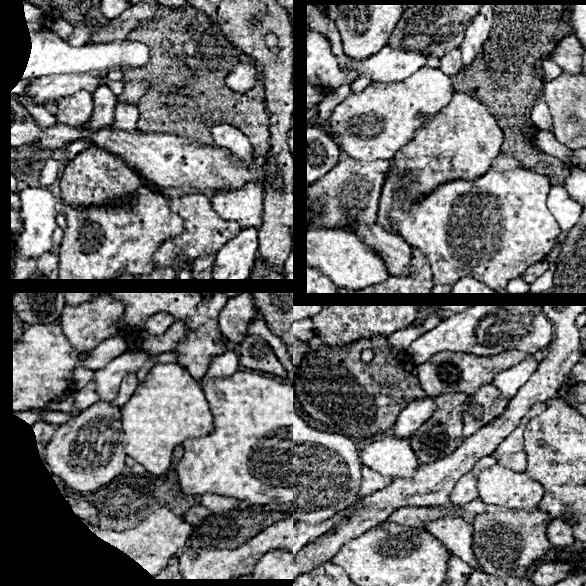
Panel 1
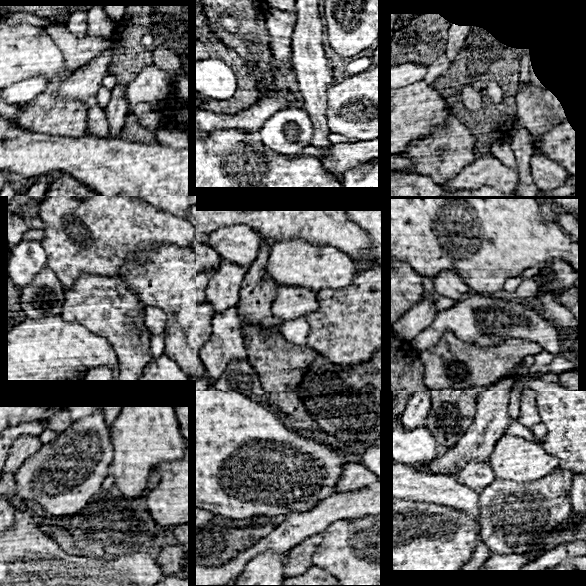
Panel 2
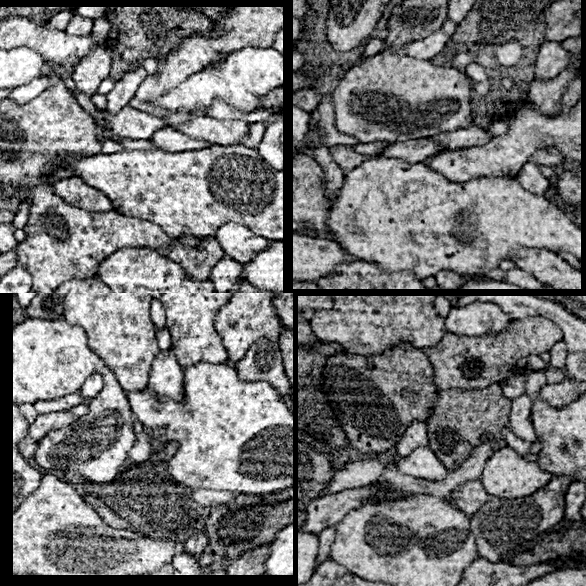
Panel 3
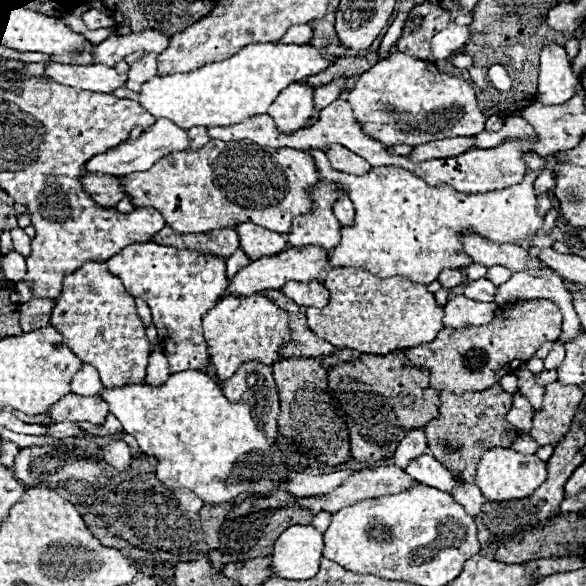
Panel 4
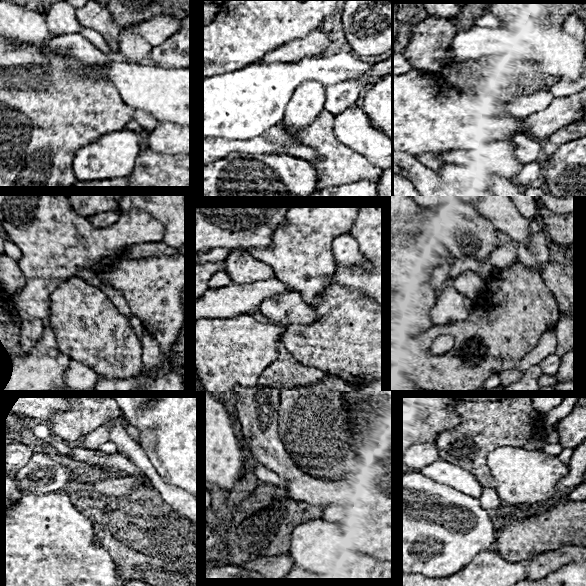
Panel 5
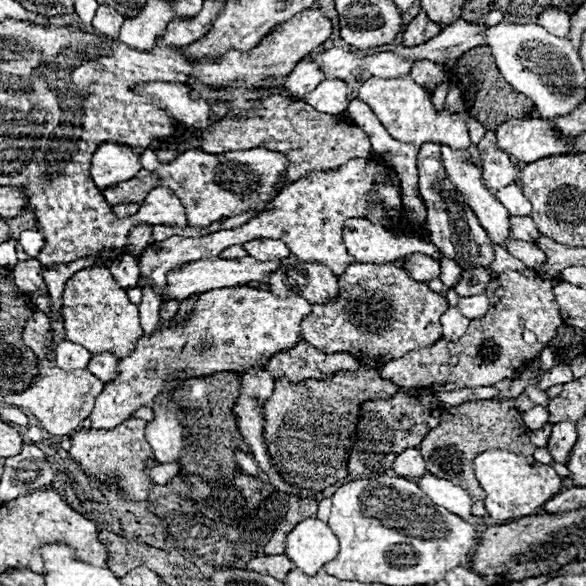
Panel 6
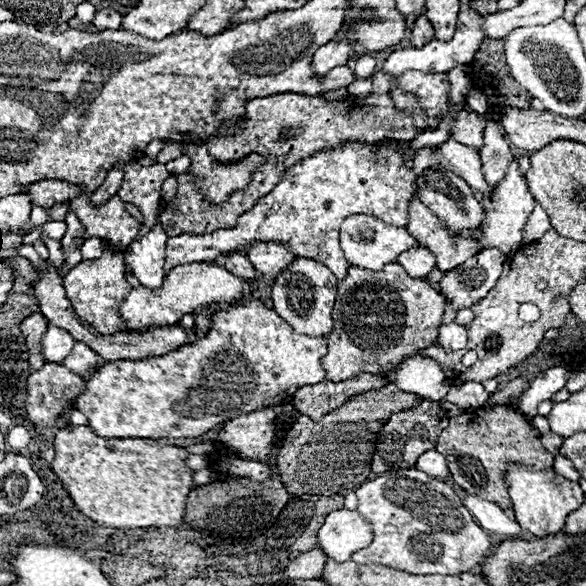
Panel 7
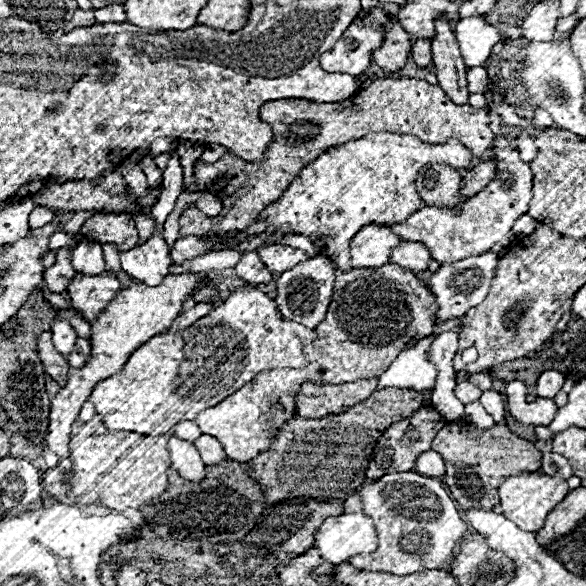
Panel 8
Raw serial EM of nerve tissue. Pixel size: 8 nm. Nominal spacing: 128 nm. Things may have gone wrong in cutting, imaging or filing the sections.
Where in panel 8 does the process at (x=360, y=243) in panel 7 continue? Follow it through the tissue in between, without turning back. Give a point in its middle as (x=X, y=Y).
(x=371, y=247)

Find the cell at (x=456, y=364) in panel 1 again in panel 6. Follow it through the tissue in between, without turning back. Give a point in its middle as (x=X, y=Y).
(x=493, y=350)

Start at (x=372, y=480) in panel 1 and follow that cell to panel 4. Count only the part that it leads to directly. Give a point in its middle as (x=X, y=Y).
(x=302, y=485)

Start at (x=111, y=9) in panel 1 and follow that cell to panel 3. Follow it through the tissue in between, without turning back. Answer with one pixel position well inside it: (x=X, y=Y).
(x=52, y=45)

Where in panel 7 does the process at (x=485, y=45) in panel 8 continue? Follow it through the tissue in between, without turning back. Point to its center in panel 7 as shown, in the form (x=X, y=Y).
(x=439, y=55)

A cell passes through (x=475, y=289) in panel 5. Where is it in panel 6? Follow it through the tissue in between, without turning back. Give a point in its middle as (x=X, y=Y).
(x=474, y=281)

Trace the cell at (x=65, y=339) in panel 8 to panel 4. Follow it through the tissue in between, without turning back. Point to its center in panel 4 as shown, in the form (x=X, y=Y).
(x=87, y=383)

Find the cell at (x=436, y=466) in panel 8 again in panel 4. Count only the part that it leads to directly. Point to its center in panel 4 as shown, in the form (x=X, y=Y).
(x=414, y=442)

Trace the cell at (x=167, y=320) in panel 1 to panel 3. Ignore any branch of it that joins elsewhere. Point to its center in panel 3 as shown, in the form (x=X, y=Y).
(x=159, y=316)

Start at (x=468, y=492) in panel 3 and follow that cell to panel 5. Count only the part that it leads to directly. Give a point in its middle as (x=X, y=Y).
(x=489, y=499)

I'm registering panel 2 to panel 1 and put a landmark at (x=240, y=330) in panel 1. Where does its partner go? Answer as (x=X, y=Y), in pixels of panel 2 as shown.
(x=219, y=355)

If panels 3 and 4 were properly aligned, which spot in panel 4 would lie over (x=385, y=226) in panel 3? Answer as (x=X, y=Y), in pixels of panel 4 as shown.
(x=390, y=230)

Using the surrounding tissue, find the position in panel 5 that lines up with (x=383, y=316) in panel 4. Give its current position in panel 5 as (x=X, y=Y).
(x=362, y=342)

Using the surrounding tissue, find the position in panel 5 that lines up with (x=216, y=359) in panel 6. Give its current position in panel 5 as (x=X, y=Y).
(x=212, y=388)

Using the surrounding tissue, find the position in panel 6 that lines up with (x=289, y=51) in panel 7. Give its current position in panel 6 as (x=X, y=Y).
(x=280, y=59)

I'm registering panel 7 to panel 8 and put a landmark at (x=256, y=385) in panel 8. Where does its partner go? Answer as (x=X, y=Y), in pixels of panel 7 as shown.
(x=274, y=402)

